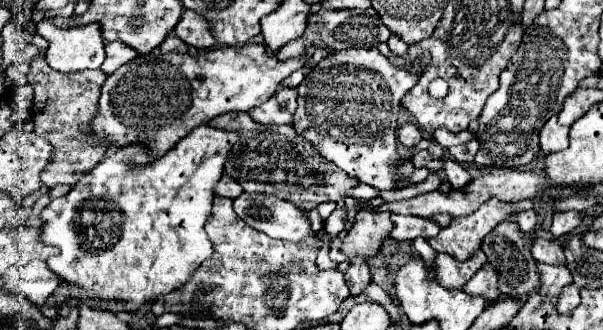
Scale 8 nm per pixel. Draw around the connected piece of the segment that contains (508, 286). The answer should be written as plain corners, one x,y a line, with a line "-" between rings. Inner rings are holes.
510,213
500,225
492,229
484,237
482,251
486,253
488,261
496,267
498,279
500,279
500,297
516,297
520,301
526,301
532,291
538,289
538,271
536,271
536,261
530,253
532,239
520,231
520,227
514,221
516,213

